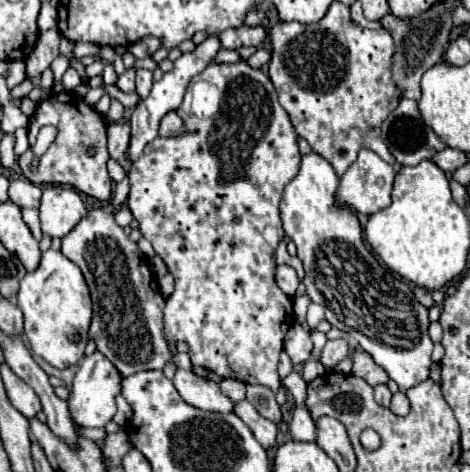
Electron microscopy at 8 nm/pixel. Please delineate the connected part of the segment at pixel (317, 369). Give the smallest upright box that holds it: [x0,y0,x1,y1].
[302,362,326,382]

